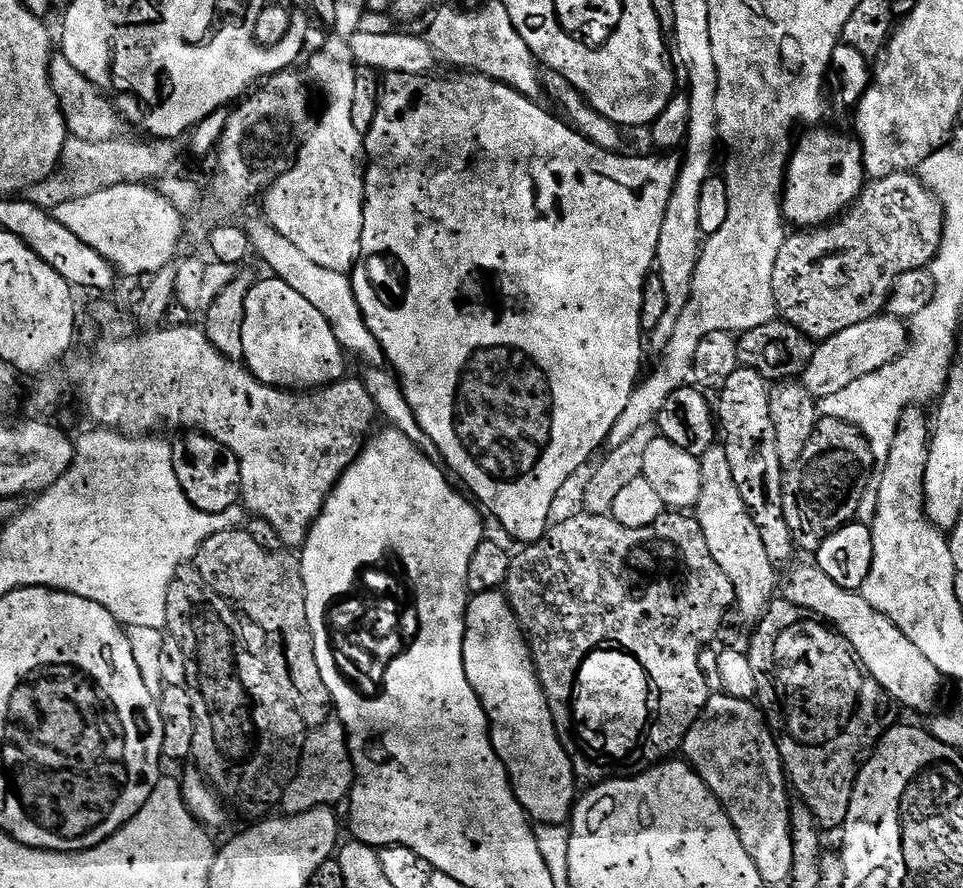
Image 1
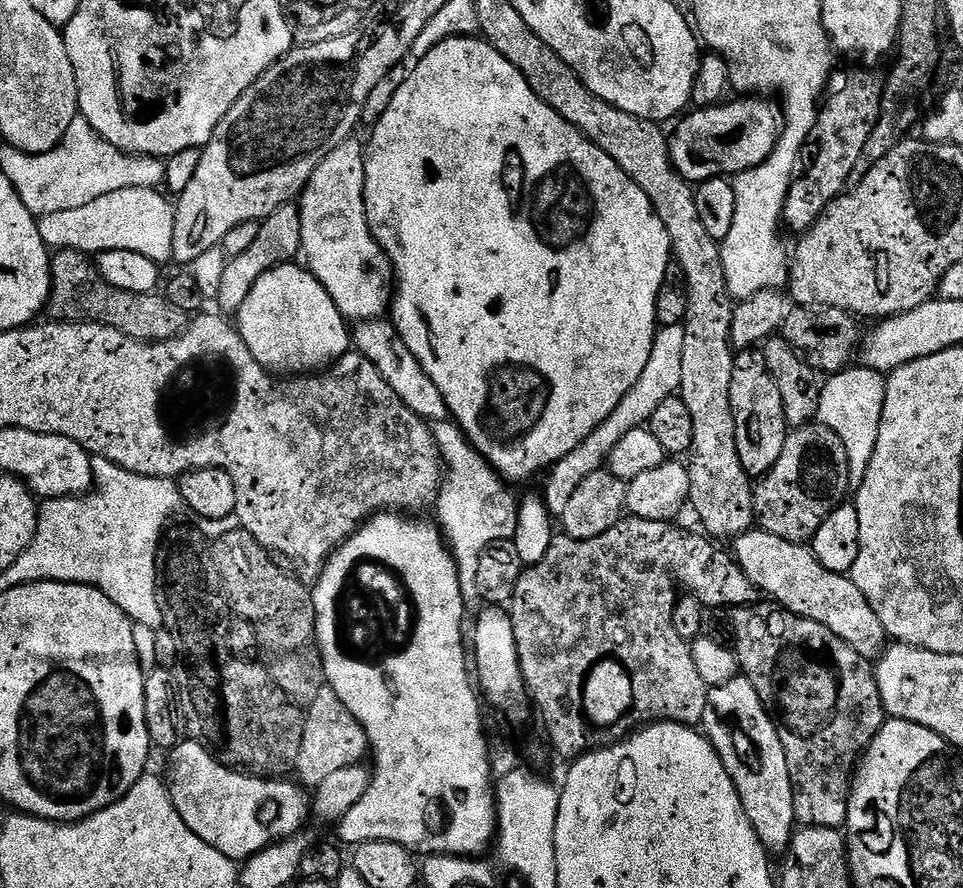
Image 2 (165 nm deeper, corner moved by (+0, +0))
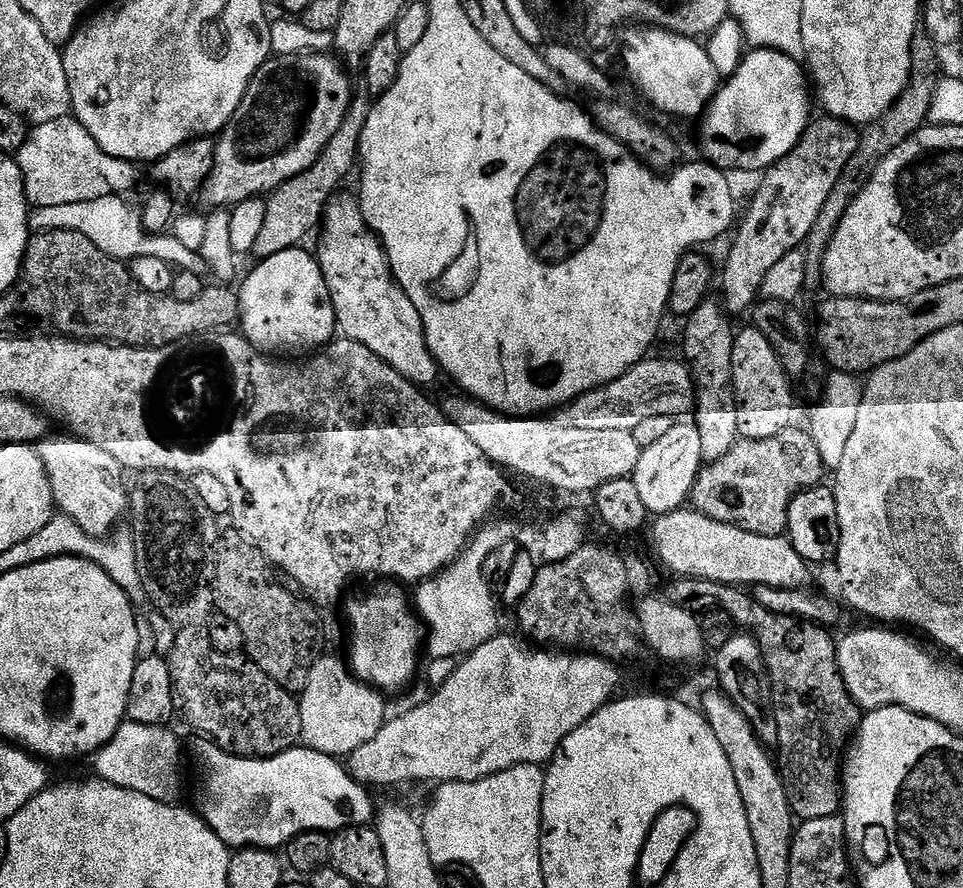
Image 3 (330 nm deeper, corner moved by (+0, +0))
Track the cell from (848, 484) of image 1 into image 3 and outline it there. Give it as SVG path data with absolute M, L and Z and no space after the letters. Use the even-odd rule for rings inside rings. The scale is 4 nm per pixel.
M793 426L774 434L774 438L737 440L730 454L700 469L690 504L706 518L714 518L714 522L726 522L750 530L750 534L783 536L788 530L788 511L794 498L807 488L817 487L824 475L818 442L814 442L811 431Z

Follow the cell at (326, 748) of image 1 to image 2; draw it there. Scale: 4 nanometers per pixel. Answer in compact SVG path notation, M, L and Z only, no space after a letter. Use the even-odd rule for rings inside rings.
M320 688L306 708L302 750L298 750L298 762L294 769L295 775L300 775L299 783L304 786L309 784L308 788L314 790L326 777L334 774L334 770L361 763L369 752L368 735L365 734L364 727L357 722L356 716L350 714L346 706L342 706L342 698L338 698L332 688Z

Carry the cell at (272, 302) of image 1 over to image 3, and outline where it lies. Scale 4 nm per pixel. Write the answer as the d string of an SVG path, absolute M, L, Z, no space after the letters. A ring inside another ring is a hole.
M301 246L270 254L238 288L240 297L239 327L242 335L265 354L308 352L323 349L337 335L334 302L320 269L319 259Z

